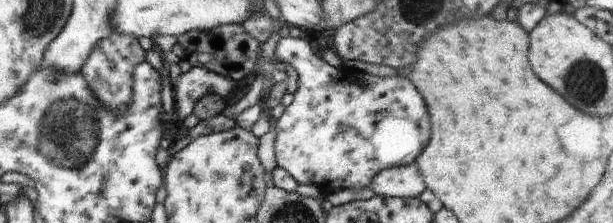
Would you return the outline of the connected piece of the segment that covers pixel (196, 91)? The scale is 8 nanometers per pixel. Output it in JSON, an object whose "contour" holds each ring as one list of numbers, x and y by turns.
{"contour":[[204,67,192,68,186,73,181,73,176,85,172,83,175,112,183,121,193,113,198,99,214,93,220,99,228,100,234,95,234,87,236,83,232,79,226,79]]}

